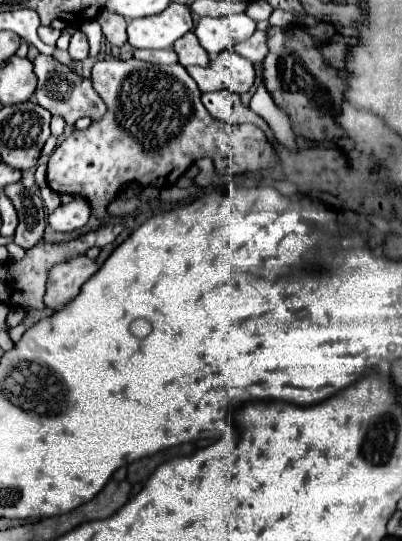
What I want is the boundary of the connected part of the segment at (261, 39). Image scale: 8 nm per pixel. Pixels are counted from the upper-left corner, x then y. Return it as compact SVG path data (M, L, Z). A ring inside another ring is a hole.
M255 31L247 41L237 43L235 51L239 55L243 55L245 59L249 59L251 63L259 65L265 59L265 53L267 53L267 49L265 49L265 31Z

